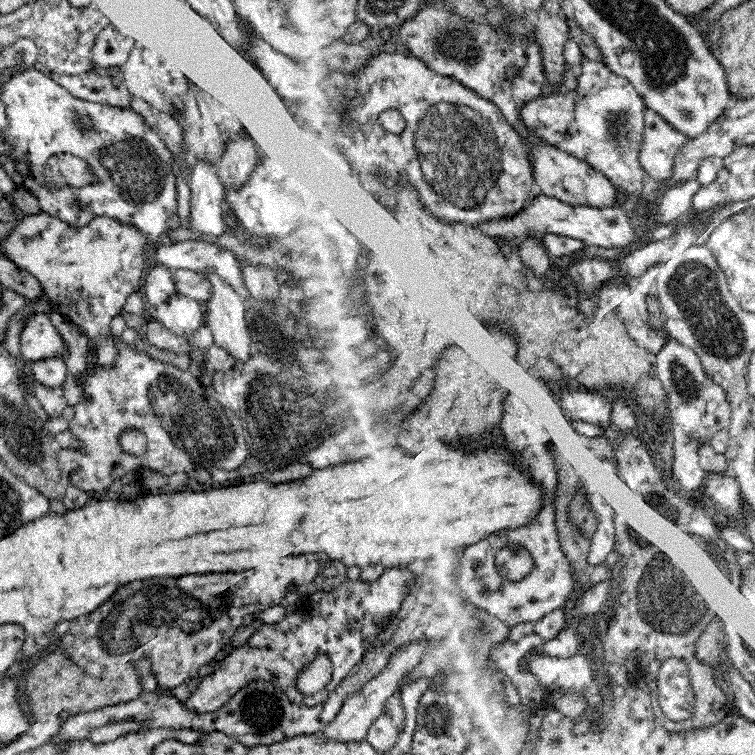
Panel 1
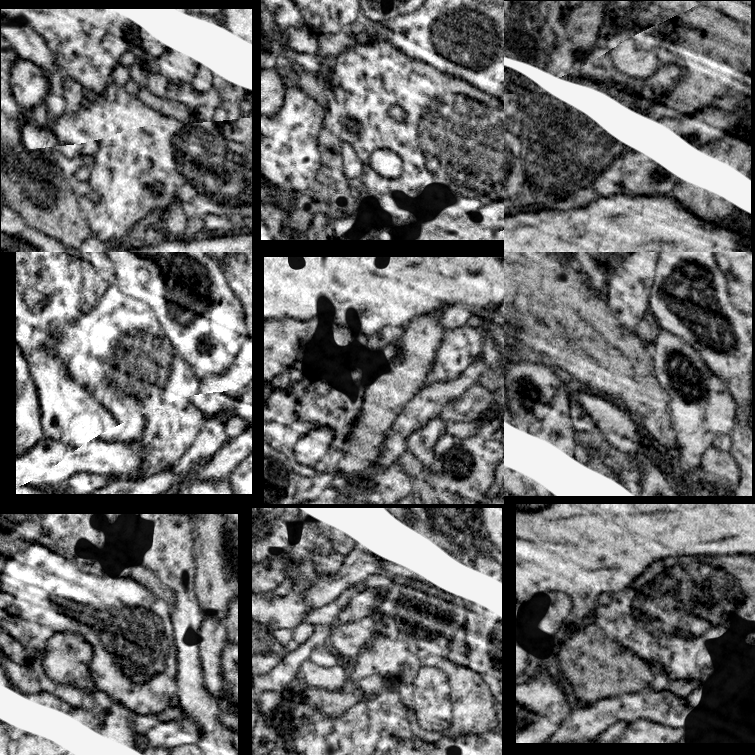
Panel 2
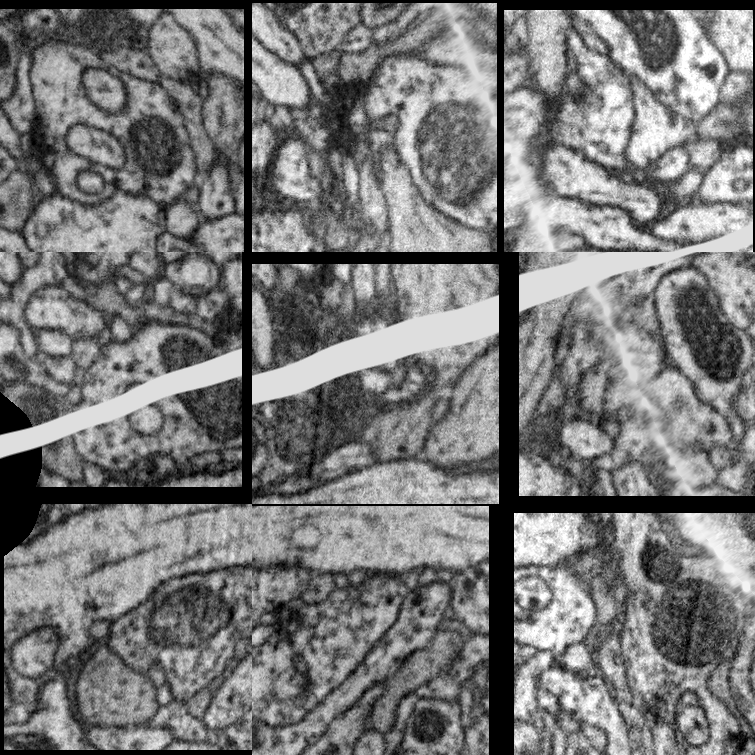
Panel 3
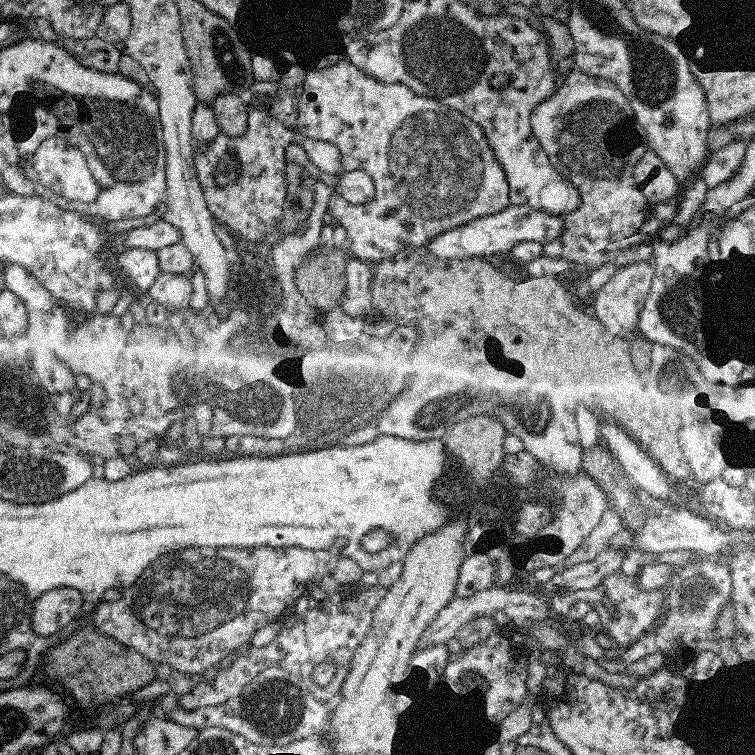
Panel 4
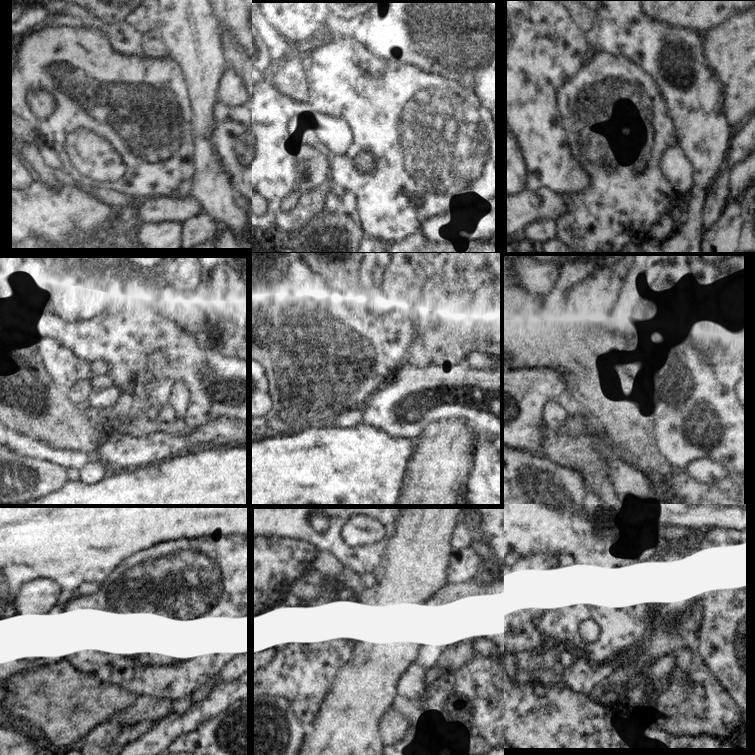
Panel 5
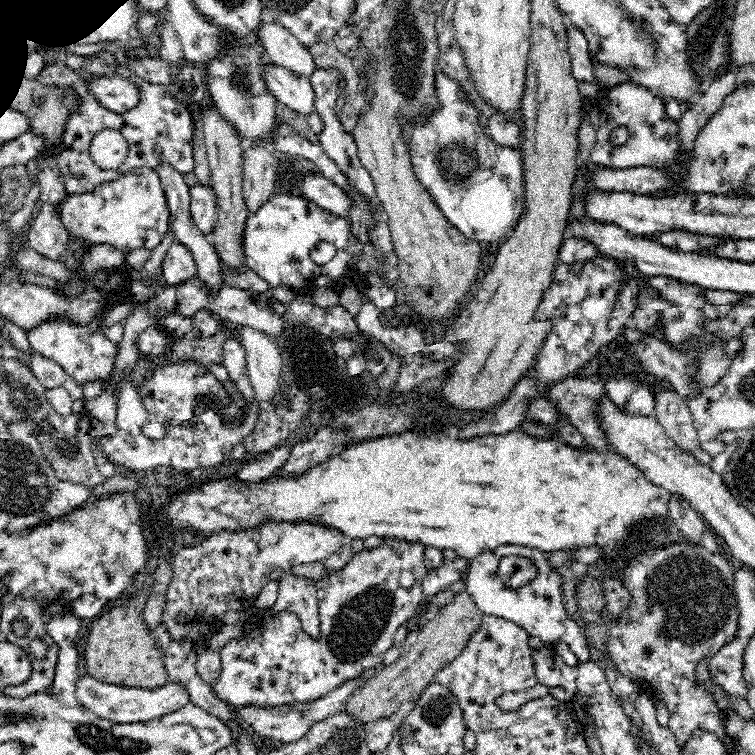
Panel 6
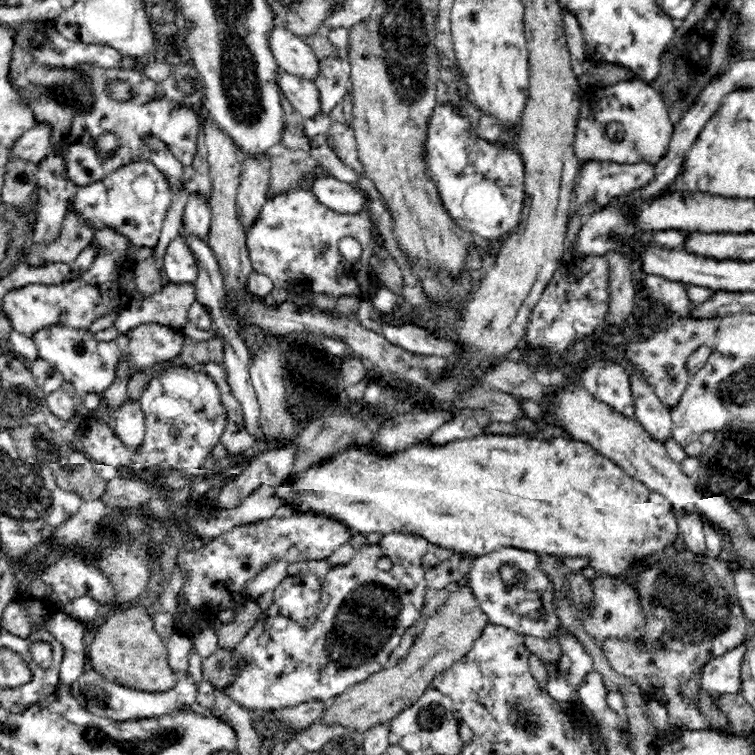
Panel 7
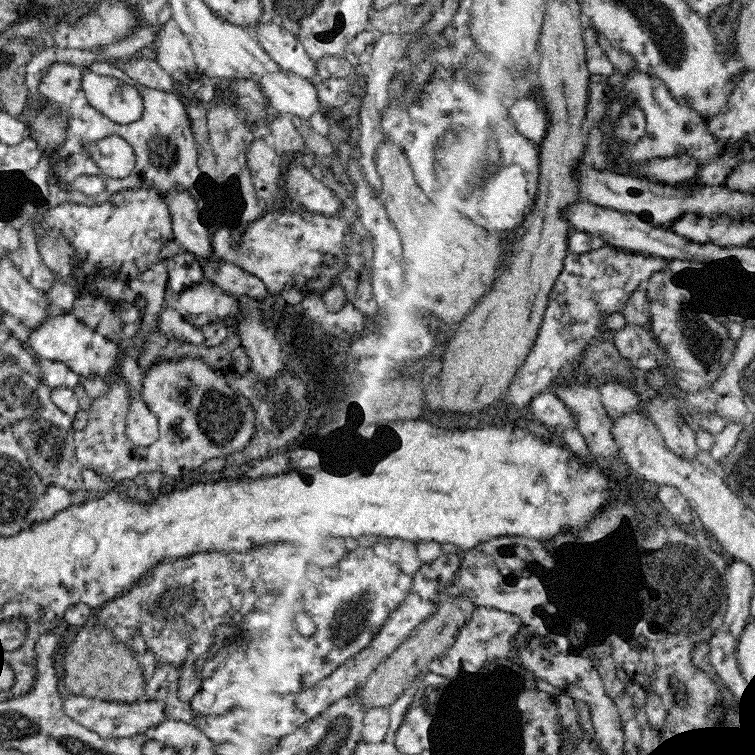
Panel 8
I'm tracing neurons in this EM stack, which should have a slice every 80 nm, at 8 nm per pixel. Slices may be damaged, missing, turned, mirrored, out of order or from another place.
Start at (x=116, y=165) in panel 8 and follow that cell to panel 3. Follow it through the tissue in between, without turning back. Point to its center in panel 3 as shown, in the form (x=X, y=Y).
(x=98, y=146)

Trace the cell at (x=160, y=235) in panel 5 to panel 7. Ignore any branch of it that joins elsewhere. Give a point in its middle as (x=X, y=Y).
(x=180, y=265)

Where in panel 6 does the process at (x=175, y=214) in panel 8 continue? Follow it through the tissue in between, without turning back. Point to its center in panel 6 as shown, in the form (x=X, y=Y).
(x=185, y=232)

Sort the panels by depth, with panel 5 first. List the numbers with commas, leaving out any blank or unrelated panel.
5, 4, 2, 1, 3, 8, 6, 7

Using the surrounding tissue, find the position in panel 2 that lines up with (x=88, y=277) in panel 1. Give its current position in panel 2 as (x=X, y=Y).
(x=87, y=26)

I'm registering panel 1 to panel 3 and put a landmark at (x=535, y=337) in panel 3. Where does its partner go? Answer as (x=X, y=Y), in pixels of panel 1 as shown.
(x=506, y=316)

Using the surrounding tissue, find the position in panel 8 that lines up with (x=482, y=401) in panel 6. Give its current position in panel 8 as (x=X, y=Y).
(x=474, y=394)

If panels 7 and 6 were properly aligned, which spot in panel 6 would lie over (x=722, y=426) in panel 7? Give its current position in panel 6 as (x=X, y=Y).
(x=745, y=425)

